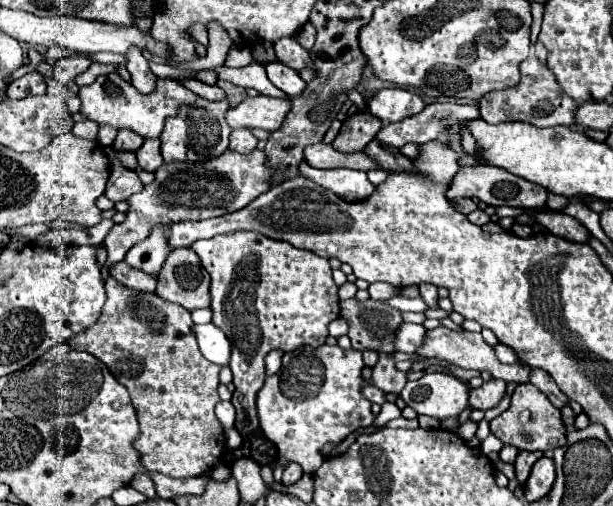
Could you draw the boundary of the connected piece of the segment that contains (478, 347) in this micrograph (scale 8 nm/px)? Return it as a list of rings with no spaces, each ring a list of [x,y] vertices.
[[[437,327],[433,331],[427,331],[425,335],[425,343],[417,349],[417,355],[427,357],[427,359],[439,359],[439,361],[447,361],[453,363],[457,367],[463,369],[477,369],[477,371],[487,371],[491,373],[495,379],[503,379],[503,381],[515,381],[515,383],[527,383],[529,381],[529,371],[531,367],[517,361],[513,365],[503,365],[497,357],[495,351],[489,343],[485,343],[485,339],[481,337],[481,333],[469,333],[469,331],[451,331],[447,327]]]

